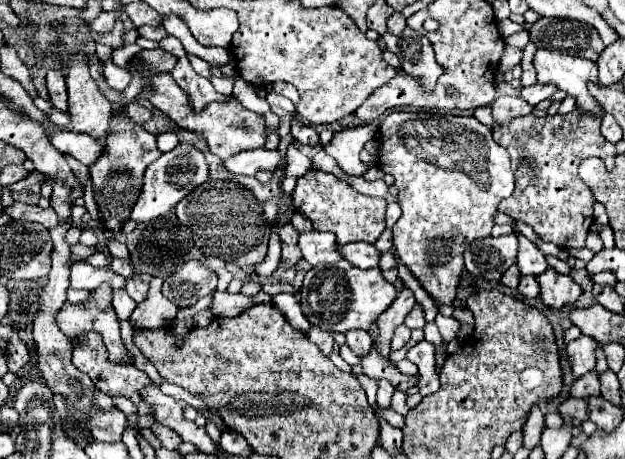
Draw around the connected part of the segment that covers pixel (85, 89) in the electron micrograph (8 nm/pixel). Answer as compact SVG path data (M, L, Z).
M74 56L68 60L70 70L66 76L68 82L68 110L66 116L70 118L68 126L42 126L44 132L48 132L48 138L52 138L52 132L56 130L68 130L68 132L84 132L90 134L96 140L106 140L108 136L108 128L110 128L110 116L112 116L112 104L100 94L96 82L90 78L88 74L88 64L86 64L86 56Z

